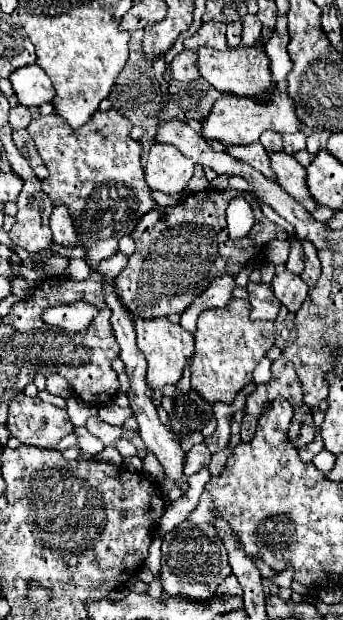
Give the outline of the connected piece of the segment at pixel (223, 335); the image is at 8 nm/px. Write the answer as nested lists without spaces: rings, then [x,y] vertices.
[[[232,299],[224,309],[206,309],[198,315],[198,331],[194,335],[196,341],[196,353],[192,357],[192,389],[200,393],[210,405],[212,403],[232,403],[236,393],[240,393],[252,379],[254,367],[260,363],[260,359],[266,355],[266,351],[274,345],[274,323],[272,321],[250,321],[250,303],[246,299]]]

